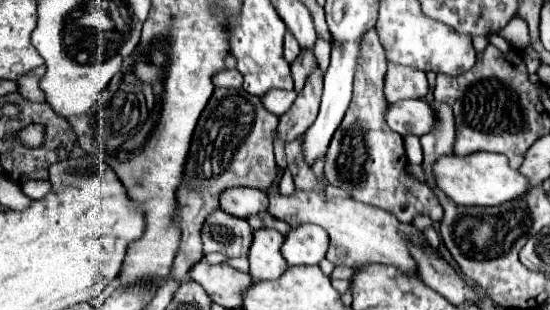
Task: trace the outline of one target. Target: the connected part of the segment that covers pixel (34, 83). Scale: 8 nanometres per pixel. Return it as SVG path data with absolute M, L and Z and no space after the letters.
M44 65L42 67L36 67L34 71L30 71L26 77L20 77L18 79L18 91L30 99L30 101L38 101L38 103L44 103L46 97L44 97L44 91L40 89L40 79L42 75L46 73Z

